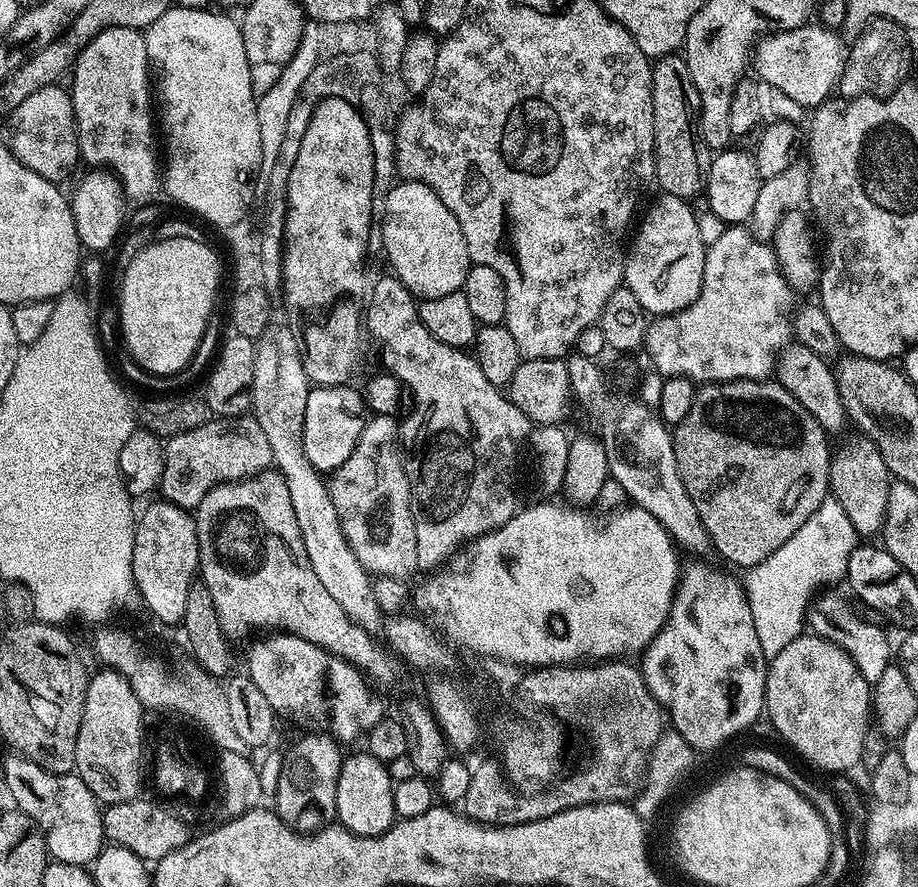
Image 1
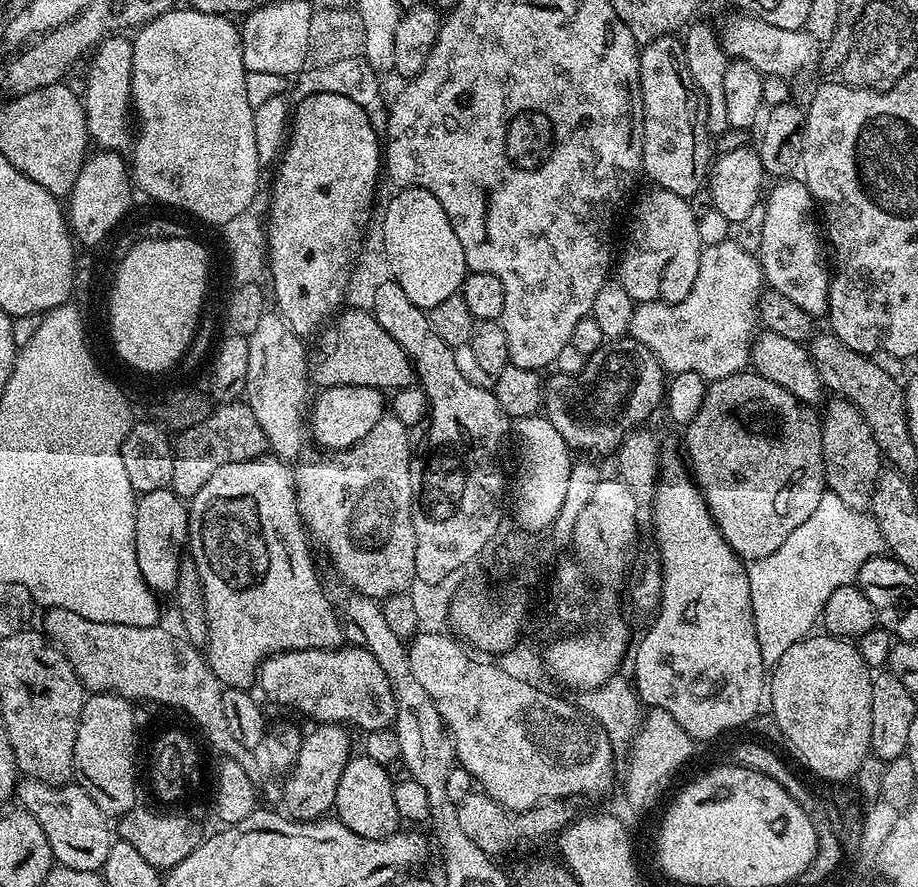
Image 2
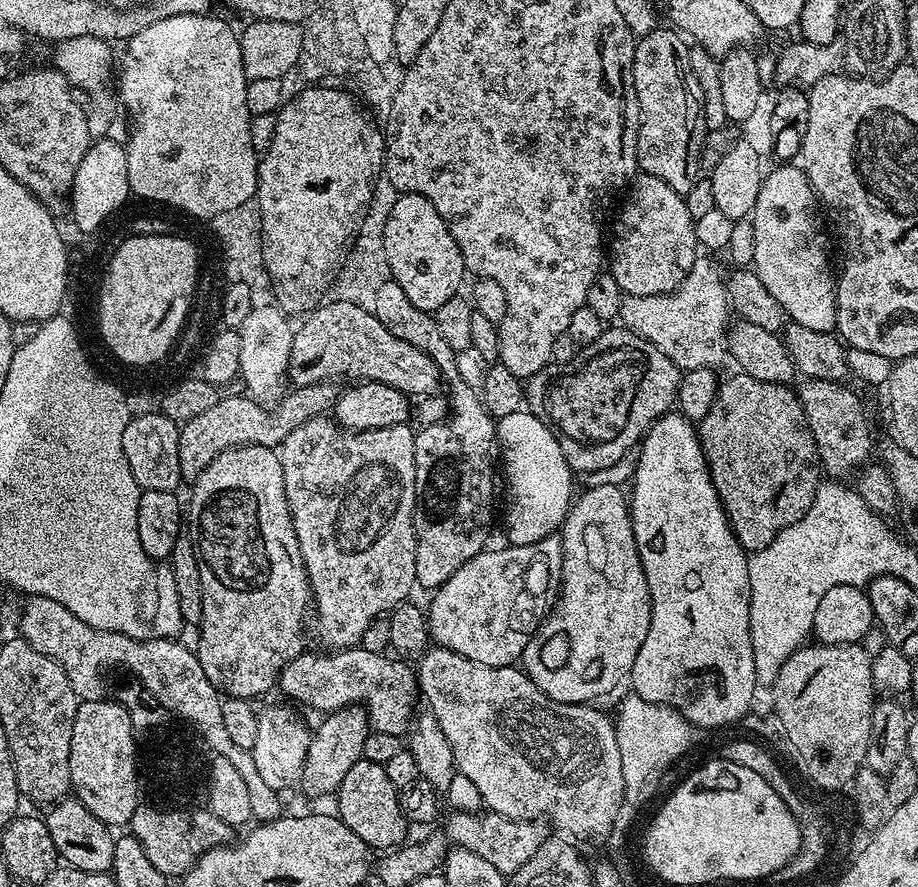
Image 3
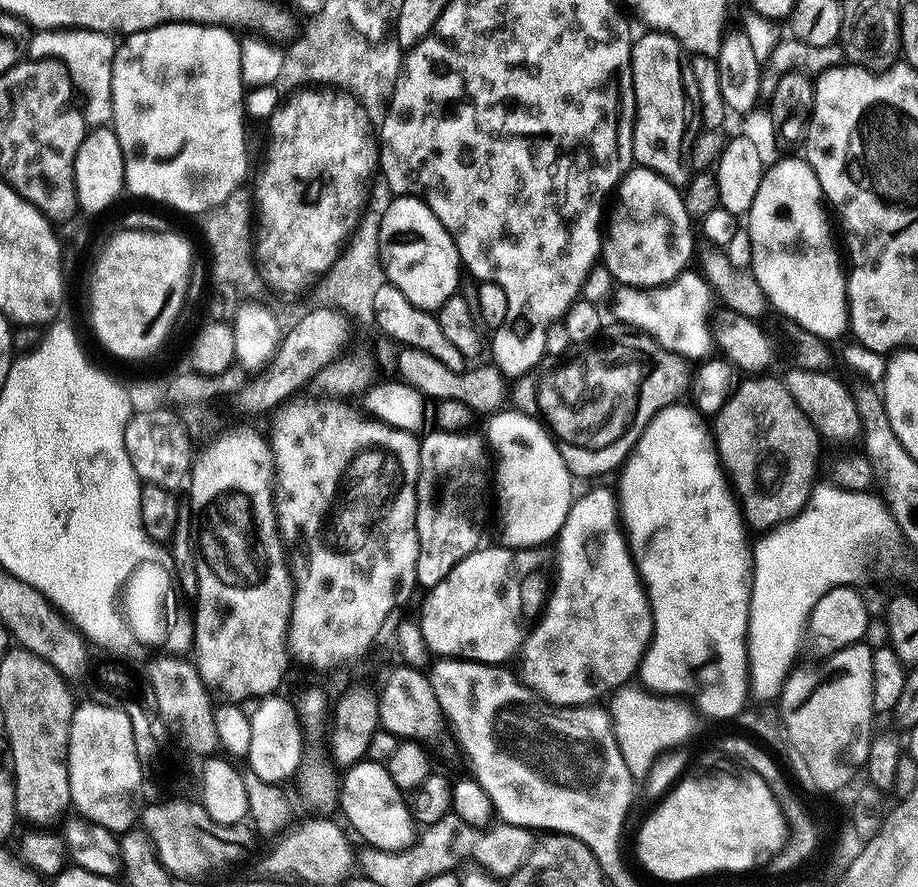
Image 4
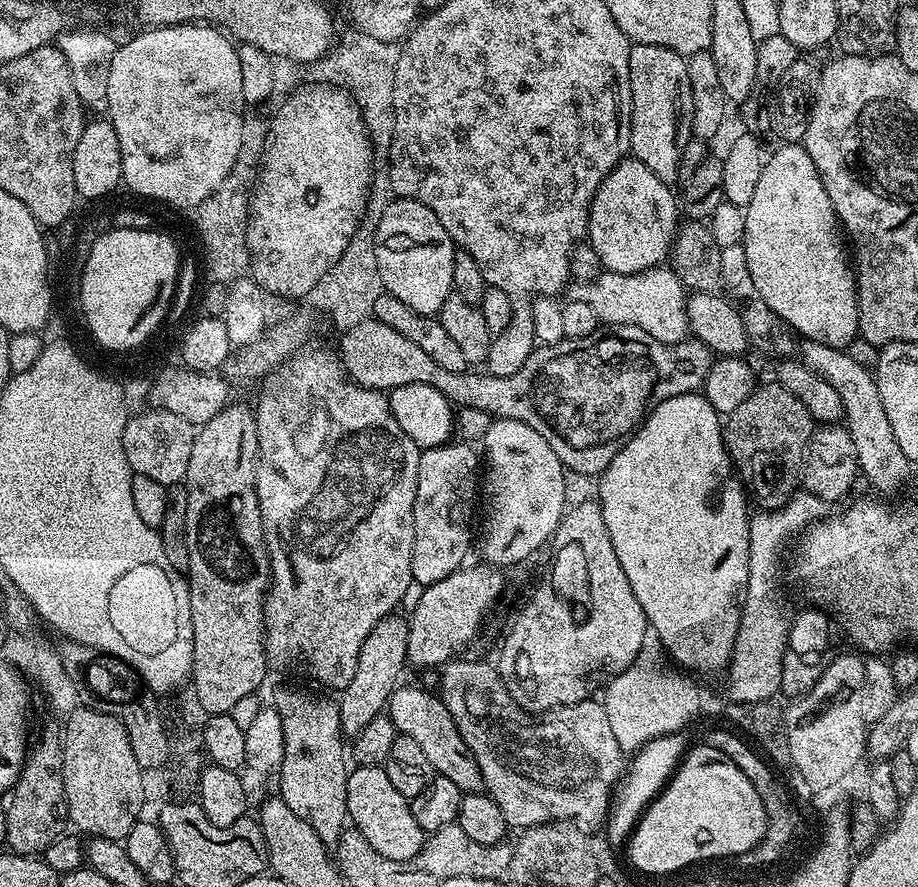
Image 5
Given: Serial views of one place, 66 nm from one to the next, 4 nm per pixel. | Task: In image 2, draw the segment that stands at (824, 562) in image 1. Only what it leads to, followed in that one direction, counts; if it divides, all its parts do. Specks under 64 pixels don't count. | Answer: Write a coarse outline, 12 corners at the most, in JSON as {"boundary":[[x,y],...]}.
{"boundary":[[825,491],[748,567],[766,666],[885,549],[873,517]]}

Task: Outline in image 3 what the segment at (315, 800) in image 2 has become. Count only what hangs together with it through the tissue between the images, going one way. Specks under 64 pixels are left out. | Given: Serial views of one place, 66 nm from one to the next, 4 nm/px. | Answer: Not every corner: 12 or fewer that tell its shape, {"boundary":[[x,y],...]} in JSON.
{"boundary":[[359,706],[329,712],[311,733],[302,785],[335,793],[364,755]]}

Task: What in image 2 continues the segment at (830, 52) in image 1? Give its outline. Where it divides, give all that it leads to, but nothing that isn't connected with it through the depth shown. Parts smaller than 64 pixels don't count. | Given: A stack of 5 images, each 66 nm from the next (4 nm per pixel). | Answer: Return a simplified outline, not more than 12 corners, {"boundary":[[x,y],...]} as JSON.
{"boundary":[[739,10],[724,20],[724,55],[765,75],[796,76],[818,41]]}

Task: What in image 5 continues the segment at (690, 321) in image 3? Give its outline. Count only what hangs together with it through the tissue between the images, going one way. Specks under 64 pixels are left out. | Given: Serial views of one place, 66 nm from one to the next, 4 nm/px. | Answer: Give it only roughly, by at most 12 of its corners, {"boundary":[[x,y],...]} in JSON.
{"boundary":[[667,267],[601,271],[571,299],[597,321],[663,344],[689,335],[684,281]]}

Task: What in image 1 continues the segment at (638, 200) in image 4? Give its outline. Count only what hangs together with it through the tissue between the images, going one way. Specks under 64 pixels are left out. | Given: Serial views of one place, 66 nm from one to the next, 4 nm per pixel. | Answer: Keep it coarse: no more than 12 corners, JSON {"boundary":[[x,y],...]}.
{"boundary":[[683,196],[639,217],[622,281],[645,313],[698,298],[706,251]]}

